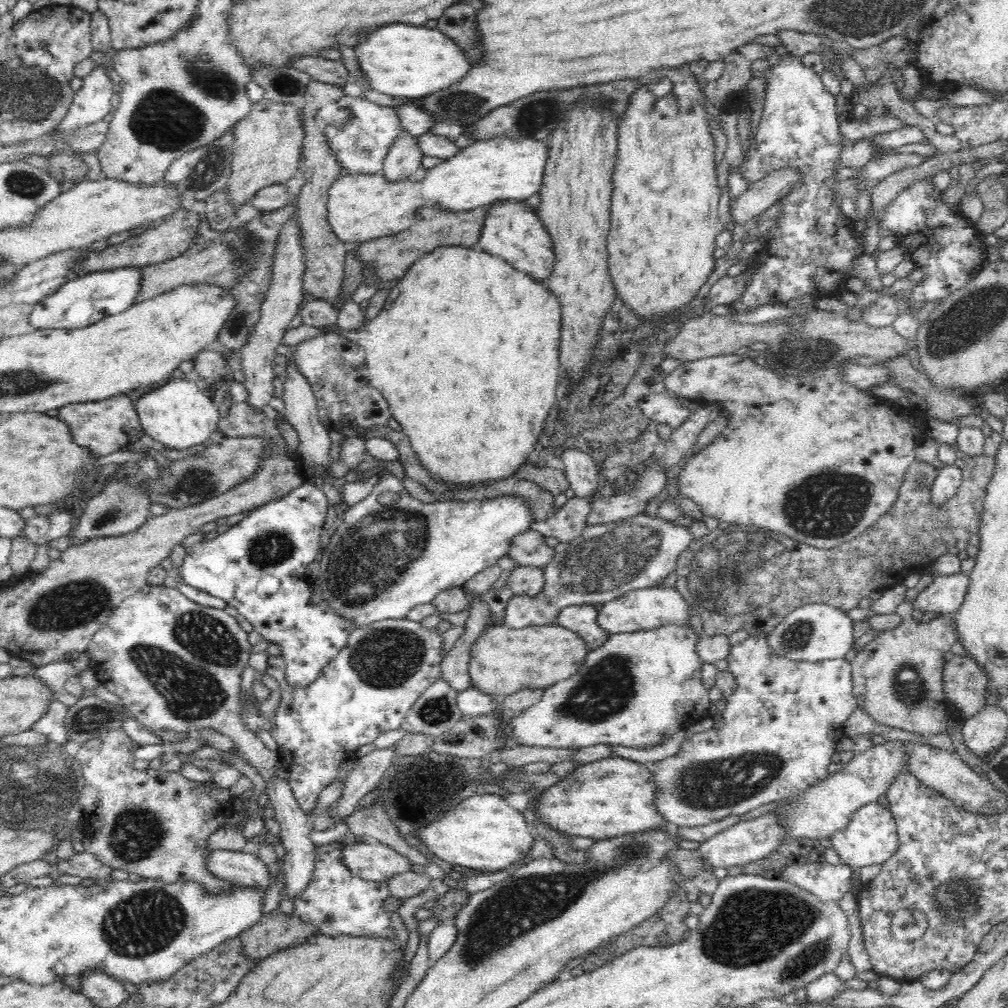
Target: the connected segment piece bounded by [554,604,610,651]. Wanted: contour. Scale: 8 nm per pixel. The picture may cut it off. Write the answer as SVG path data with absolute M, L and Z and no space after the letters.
M593 604L562 608L554 624L576 632L586 642L590 651L596 650L601 648L610 636L598 625L598 608Z

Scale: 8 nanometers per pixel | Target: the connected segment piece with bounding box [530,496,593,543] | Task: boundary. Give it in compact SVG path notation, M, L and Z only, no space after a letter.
M572 497L550 518L533 521L530 529L545 536L554 536L559 542L569 543L586 528L585 520L591 511L592 501L588 497Z

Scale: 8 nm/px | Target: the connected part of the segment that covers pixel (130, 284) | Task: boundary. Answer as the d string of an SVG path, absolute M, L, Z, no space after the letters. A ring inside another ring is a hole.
M124 266L114 270L96 271L70 280L33 306L29 323L38 329L75 329L87 327L107 316L120 314L134 305L136 296L140 296L140 269L141 267Z

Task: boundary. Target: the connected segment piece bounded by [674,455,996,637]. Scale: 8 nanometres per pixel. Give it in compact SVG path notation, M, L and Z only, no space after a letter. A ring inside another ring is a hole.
M980 455L971 456L961 464L962 466L962 484L958 487L956 494L949 498L948 501L936 505L932 503L931 486L934 479L937 477L938 469L936 469L930 463L924 461L914 461L906 471L904 482L900 485L899 493L896 502L871 526L868 527L860 536L855 539L849 540L840 546L831 549L814 548L808 546L799 540L792 540L786 535L782 535L778 532L772 532L764 528L758 528L757 526L744 526L743 524L726 524L722 528L711 530L707 535L694 539L688 548L678 556L676 561L676 581L675 589L679 590L690 605L691 612L694 612L696 616L700 616L700 624L704 626L704 636L712 637L717 635L732 635L737 631L746 631L750 635L755 633L770 633L776 625L784 621L784 617L792 612L795 608L800 608L805 604L822 603L833 606L835 609L841 609L842 611L849 610L858 606L858 603L864 596L876 596L881 591L886 590L894 585L903 584L906 576L917 571L923 571L926 567L932 566L933 562L943 554L950 553L958 555L959 552L965 550L968 544L969 538L979 532L979 526L983 511L983 504L987 493L987 486L993 477L995 471L996 459L993 456Z

